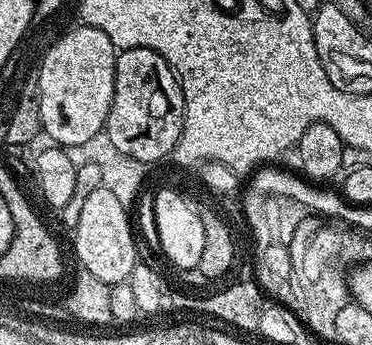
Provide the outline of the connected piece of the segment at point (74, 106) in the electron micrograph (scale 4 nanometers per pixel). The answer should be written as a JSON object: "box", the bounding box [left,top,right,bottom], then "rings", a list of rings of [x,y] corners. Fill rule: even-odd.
{"box":[39,24,116,148],"rings":[[[78,24],[75,30],[67,32],[63,38],[58,38],[43,53],[39,68],[39,114],[42,121],[41,129],[50,138],[51,143],[63,148],[85,147],[88,140],[103,133],[106,117],[114,95],[114,60],[116,47],[104,32],[85,24]]]}

